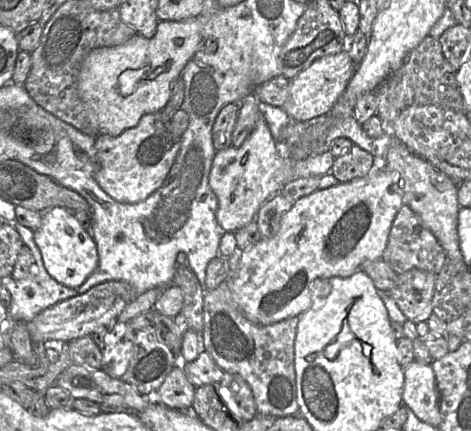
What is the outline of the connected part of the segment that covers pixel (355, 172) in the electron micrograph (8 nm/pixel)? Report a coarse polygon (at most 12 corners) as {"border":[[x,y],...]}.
{"border":[[358,145],[335,157],[330,173],[339,182],[366,176],[374,157]]}

